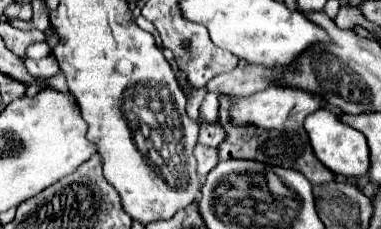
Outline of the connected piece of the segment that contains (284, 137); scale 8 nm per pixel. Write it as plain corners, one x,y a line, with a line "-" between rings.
219,96
221,108
221,126
227,130
227,140
219,146
219,156
221,160
227,158
245,158
245,160
259,160
265,164
273,164
273,166
283,166
283,168
295,168
299,170
311,184
325,184
331,182
335,176
315,158
311,144
309,144
309,136
305,130
295,130
295,132
285,132
285,130
271,130
271,132
263,132
263,128
231,128
231,124
227,124
227,120
223,120
223,112
227,112
227,104
231,104
231,100
227,100
227,96

